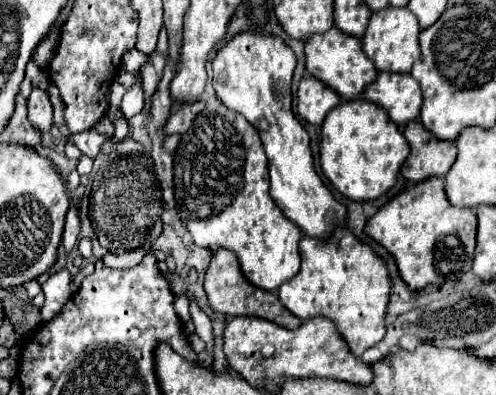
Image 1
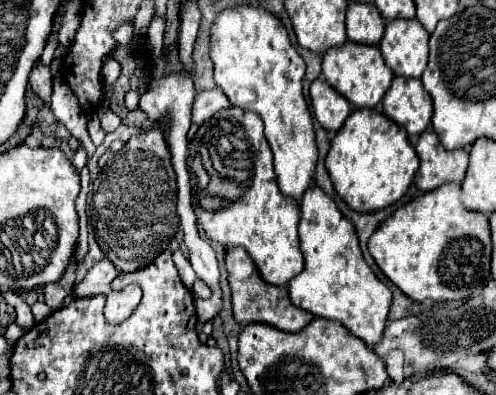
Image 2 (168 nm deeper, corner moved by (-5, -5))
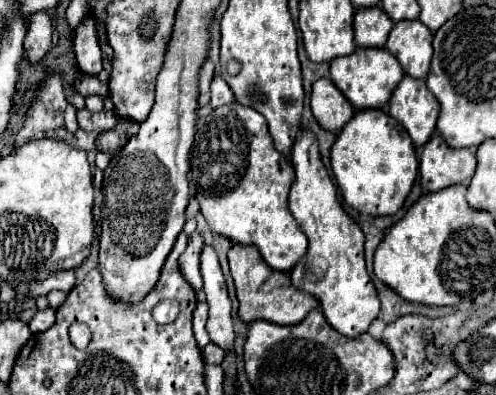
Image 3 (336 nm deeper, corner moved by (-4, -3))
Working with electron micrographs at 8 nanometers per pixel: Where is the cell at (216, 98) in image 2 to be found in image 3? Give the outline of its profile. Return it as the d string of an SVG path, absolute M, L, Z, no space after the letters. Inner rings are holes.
M216 76L212 80L212 98L210 98L210 106L212 108L218 108L218 106L224 106L224 104L230 104L230 102L236 102L230 86L224 82L222 76Z

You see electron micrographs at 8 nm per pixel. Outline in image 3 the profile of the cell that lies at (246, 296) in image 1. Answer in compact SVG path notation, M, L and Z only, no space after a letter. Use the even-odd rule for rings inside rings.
M234 244L228 250L228 260L230 260L230 272L236 284L236 296L240 302L240 310L238 316L244 322L254 322L254 320L268 320L274 324L282 324L282 326L290 326L300 322L312 308L318 306L318 300L312 294L300 292L292 286L290 274L288 272L280 272L270 268L260 252L256 250L256 246L242 246L242 244Z

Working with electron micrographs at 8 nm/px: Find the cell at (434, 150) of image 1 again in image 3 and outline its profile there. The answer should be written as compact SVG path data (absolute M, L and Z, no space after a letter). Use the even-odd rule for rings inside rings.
M436 132L420 152L420 186L438 192L454 184L468 184L476 170L476 154L468 148L452 150Z

